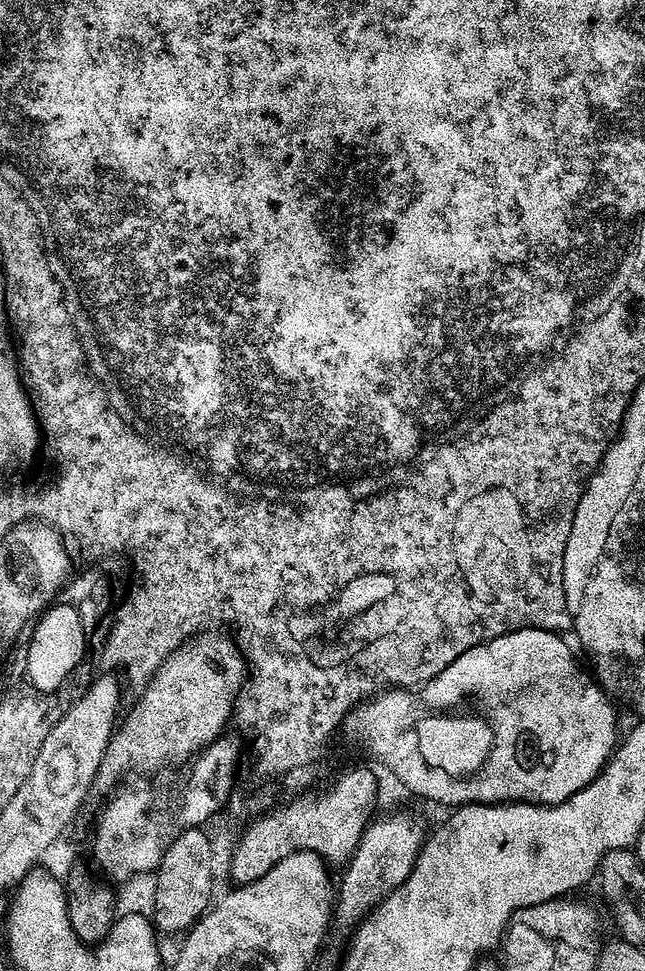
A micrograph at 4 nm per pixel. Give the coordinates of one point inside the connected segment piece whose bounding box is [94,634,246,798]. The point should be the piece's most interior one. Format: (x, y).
(189, 700)

